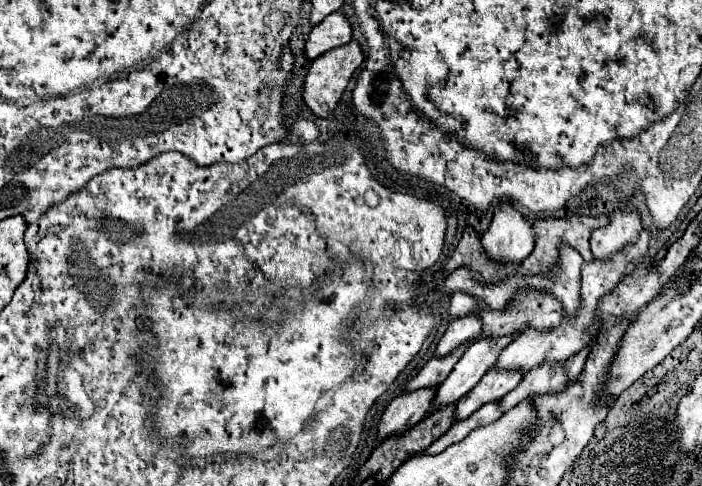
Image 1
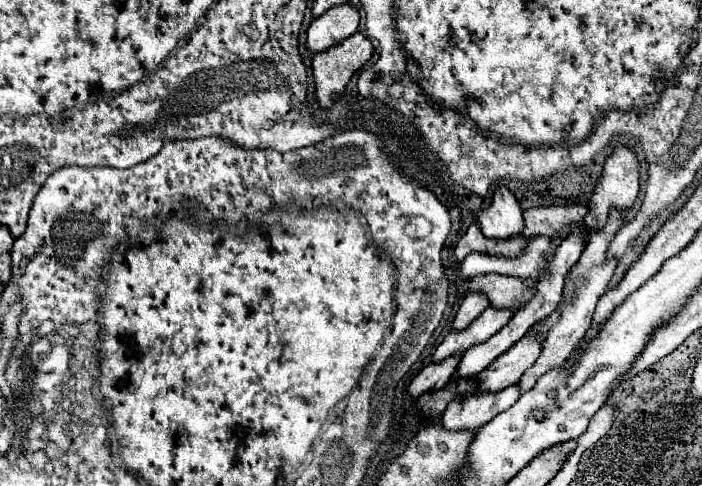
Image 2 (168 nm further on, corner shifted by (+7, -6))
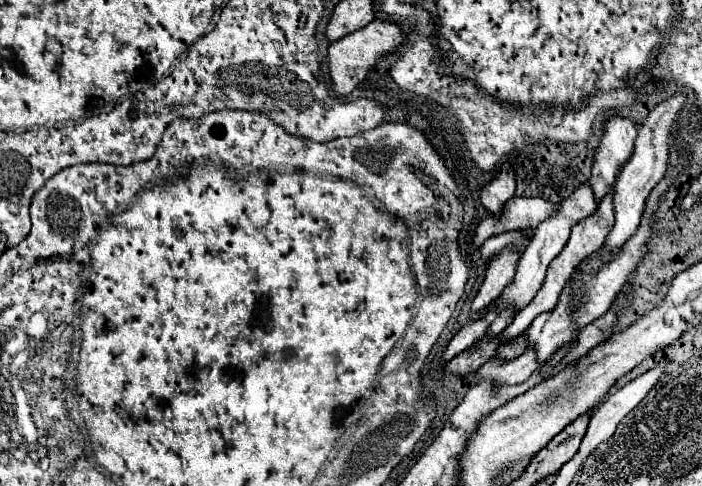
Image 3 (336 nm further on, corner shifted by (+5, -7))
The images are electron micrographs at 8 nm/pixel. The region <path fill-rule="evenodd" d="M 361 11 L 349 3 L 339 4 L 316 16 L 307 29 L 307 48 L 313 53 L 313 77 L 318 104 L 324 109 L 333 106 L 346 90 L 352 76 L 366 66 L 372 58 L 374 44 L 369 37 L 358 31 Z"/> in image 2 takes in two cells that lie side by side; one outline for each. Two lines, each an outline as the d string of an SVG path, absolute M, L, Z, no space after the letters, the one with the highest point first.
M349 3L339 4L316 16L307 29L307 48L313 55L343 42L358 31L361 11Z
M357 31L349 38L345 38L343 42L331 46L324 52L319 52L313 57L313 77L315 78L316 91L315 95L318 104L324 109L333 106L338 97L340 97L346 90L352 76L355 75L366 66L368 60L372 58L374 44L369 37Z

